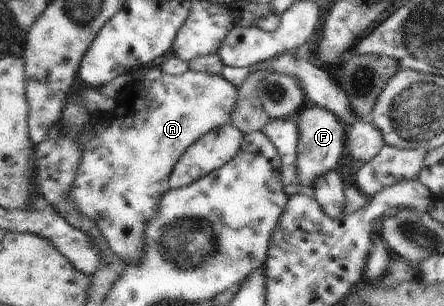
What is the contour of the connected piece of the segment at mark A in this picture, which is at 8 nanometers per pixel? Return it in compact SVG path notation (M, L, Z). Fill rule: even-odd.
M190 70L182 76L163 75L158 80L129 82L116 96L115 108L103 115L105 124L94 124L95 118L92 116L84 128L86 132L80 136L84 144L82 160L74 184L64 196L65 203L78 208L82 215L97 224L112 252L120 256L126 266L136 264L146 252L146 226L156 214L162 196L170 189L169 176L180 156L204 134L230 123L237 96L238 88L224 77Z

